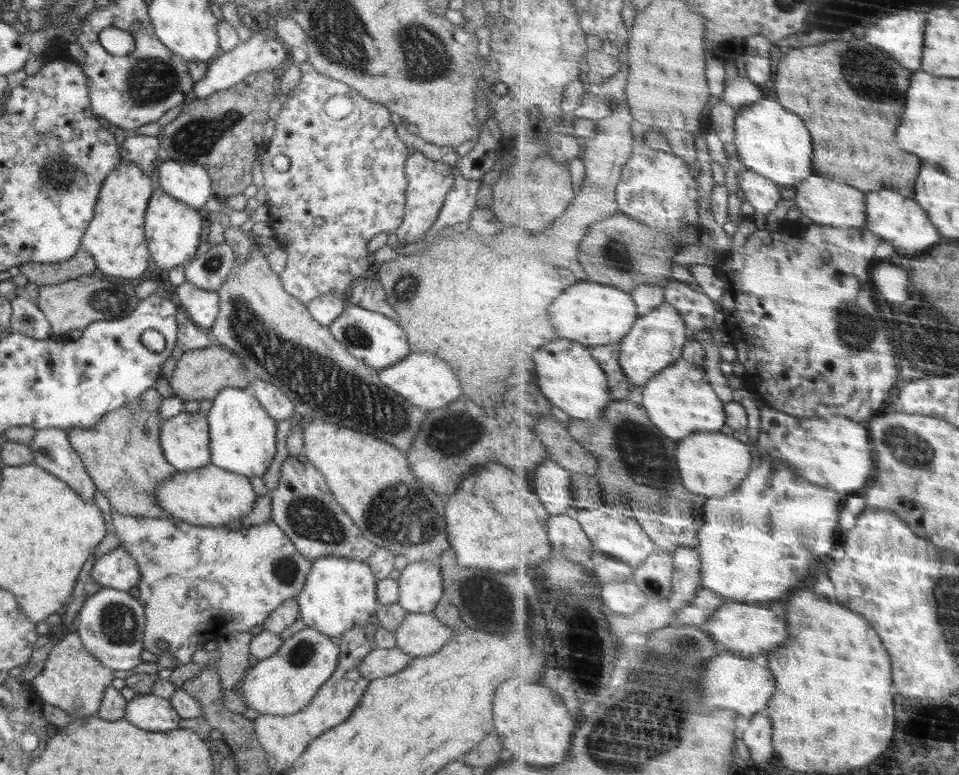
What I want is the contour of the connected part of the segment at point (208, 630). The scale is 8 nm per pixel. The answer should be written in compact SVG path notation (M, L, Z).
M111 510L112 526L114 527L116 536L119 538L119 547L125 548L131 554L135 564L137 564L140 572L140 582L137 588L140 589L138 601L144 607L145 629L143 632L144 648L156 656L160 656L164 650L168 650L178 661L178 665L185 665L192 659L192 655L196 650L200 650L204 645L211 641L217 641L220 637L226 637L231 632L248 632L252 627L261 625L266 617L270 615L282 602L287 599L296 598L306 584L306 576L310 574L312 561L304 558L302 554L296 550L294 543L279 529L279 526L272 520L262 525L253 525L250 527L242 526L239 530L230 531L224 526L208 527L194 526L188 524L178 518L150 518L135 517L134 515L124 515Z

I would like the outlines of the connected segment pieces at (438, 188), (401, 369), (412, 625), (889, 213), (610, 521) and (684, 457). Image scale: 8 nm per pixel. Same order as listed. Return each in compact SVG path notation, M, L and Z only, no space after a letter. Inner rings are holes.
M415 151L405 164L407 189L405 192L405 213L400 226L395 230L401 245L415 243L424 238L437 219L446 195L454 182L454 168L444 162L428 160L427 156Z
M426 352L408 353L400 362L379 369L380 382L398 393L400 398L426 410L460 404L463 386L458 381L457 373L446 362Z
M408 613L396 629L396 647L414 657L425 657L442 649L456 628L442 624L432 613Z
M892 190L871 191L868 194L869 221L867 227L882 237L892 240L900 254L922 256L924 250L932 248L942 240L940 230L934 226L933 219L928 218L928 211L916 202L917 199L902 196Z
M610 504L594 509L579 509L578 520L582 523L588 536L594 541L597 552L621 558L637 568L644 564L650 556L660 550L659 544L648 534L638 519L624 514L623 511Z
M721 431L694 433L688 438L680 439L677 456L685 487L696 494L701 494L708 498L704 502L704 520L706 522L708 522L708 518L706 518L706 506L708 506L708 502L712 498L726 498L726 496L732 494L737 488L740 488L740 485L749 477L749 474L753 470L752 460L754 458L752 458L752 452L750 452L750 445Z

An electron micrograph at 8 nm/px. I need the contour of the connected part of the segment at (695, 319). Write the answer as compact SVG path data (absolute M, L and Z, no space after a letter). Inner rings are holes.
M676 278L670 280L670 284L665 287L665 290L666 301L679 308L690 332L715 328L718 308L709 294L703 290L698 292L692 286L680 282Z

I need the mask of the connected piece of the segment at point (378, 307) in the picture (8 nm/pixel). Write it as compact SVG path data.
M379 281L361 282L360 286L355 285L352 288L352 294L347 304L361 306L366 310L372 310L380 314L386 315L394 321L398 320L398 314L388 304L386 293L383 291L383 286Z

